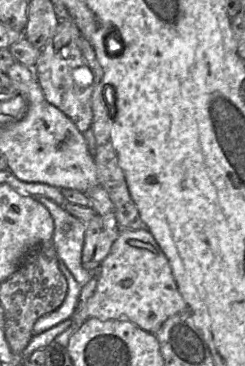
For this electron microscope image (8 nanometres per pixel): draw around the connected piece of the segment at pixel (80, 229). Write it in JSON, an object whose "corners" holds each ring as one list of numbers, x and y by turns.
{"corners":[[35,198,48,209,54,220,53,244,59,259,64,262,65,266,72,273,78,284,83,287,95,275,97,275,97,271,88,271,82,266,82,252,88,223,70,215,62,206,49,198]]}

